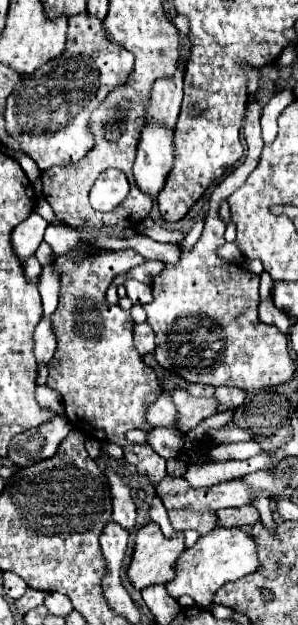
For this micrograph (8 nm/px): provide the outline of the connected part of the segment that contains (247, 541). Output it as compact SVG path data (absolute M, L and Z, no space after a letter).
M217 527L215 531L199 537L199 541L185 549L179 563L177 563L177 577L167 585L171 597L179 595L191 595L195 603L203 609L213 607L213 595L219 587L223 587L229 581L241 579L253 571L259 569L259 557L257 557L257 541L253 535L243 531L241 527Z

